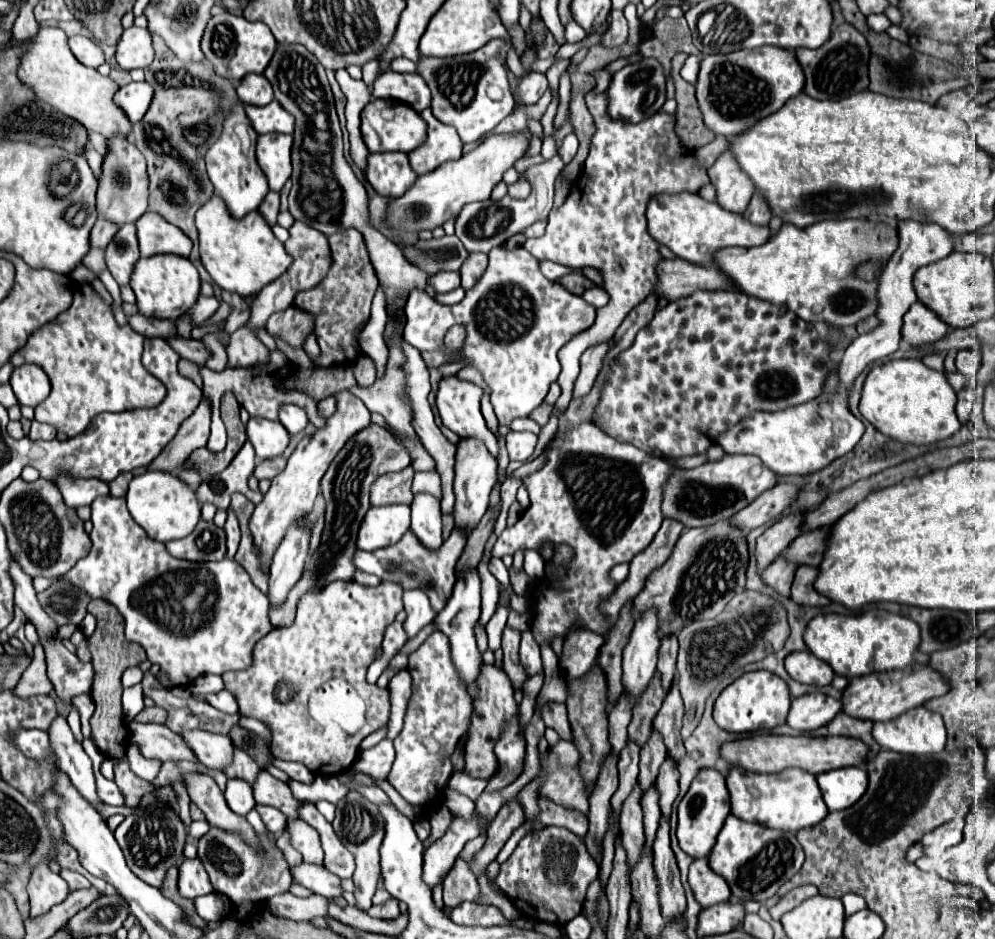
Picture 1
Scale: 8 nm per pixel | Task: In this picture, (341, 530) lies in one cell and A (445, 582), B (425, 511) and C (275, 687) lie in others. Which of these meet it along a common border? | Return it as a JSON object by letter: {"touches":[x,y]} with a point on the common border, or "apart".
{"A":{"touches":[353,560]},"B":"apart","C":{"touches":[306,593]}}

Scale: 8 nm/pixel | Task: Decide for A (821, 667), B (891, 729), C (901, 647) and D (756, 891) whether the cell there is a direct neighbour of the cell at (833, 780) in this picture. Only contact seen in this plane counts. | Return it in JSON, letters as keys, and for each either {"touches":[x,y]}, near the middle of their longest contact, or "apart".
{"A":"apart","B":"apart","C":"apart","D":"apart"}

